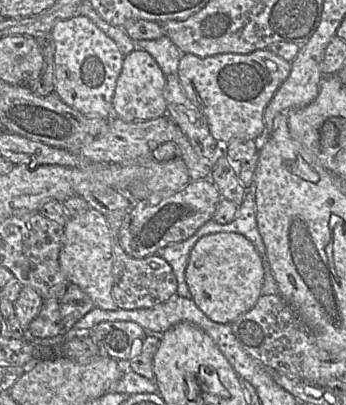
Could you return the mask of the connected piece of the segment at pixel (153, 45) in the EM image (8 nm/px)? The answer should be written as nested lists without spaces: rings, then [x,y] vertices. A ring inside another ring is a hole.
[[[166,36],[152,40],[136,41],[136,49],[148,52],[157,62],[162,72],[177,75],[178,65],[183,54]]]

